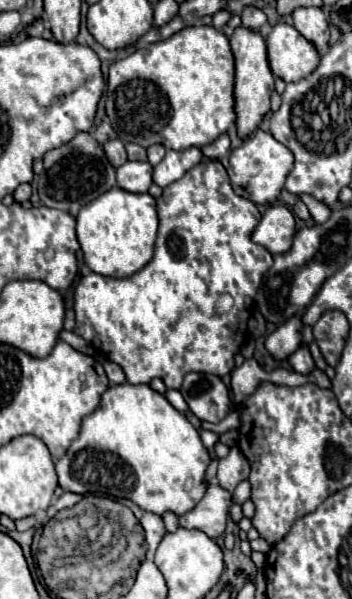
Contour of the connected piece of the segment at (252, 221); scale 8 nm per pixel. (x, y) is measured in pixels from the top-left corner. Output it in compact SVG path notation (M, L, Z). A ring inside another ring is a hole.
M202 160L198 166L194 166L192 170L188 170L178 182L172 182L170 186L164 188L162 196L156 200L158 202L158 238L156 238L156 250L154 250L154 258L136 274L132 274L130 278L108 278L96 272L90 272L88 276L84 276L78 284L78 288L74 290L74 314L76 314L76 326L74 332L80 334L88 344L96 342L96 348L104 354L104 358L116 362L122 366L126 380L130 384L148 384L152 378L160 378L166 388L174 388L178 390L182 386L182 378L188 372L208 372L208 374L218 374L218 378L224 378L226 374L230 374L234 370L234 354L238 352L238 348L244 342L246 336L246 320L250 318L250 308L252 308L252 300L254 294L262 282L262 276L266 274L266 270L270 268L272 262L272 254L264 248L258 246L256 242L252 242L252 232L254 226L258 226L258 218L260 212L256 208L256 204L252 204L250 200L238 196L228 180L228 174L224 170L224 166L218 160ZM220 294L230 294L234 298L234 306L228 312L216 312L212 310L212 302L220 296Z

